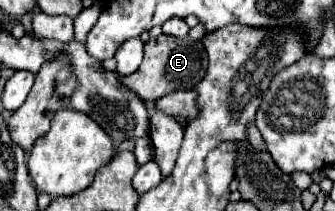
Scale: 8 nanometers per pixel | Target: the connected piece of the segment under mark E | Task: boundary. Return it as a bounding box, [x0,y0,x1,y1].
[122,35,208,101]

